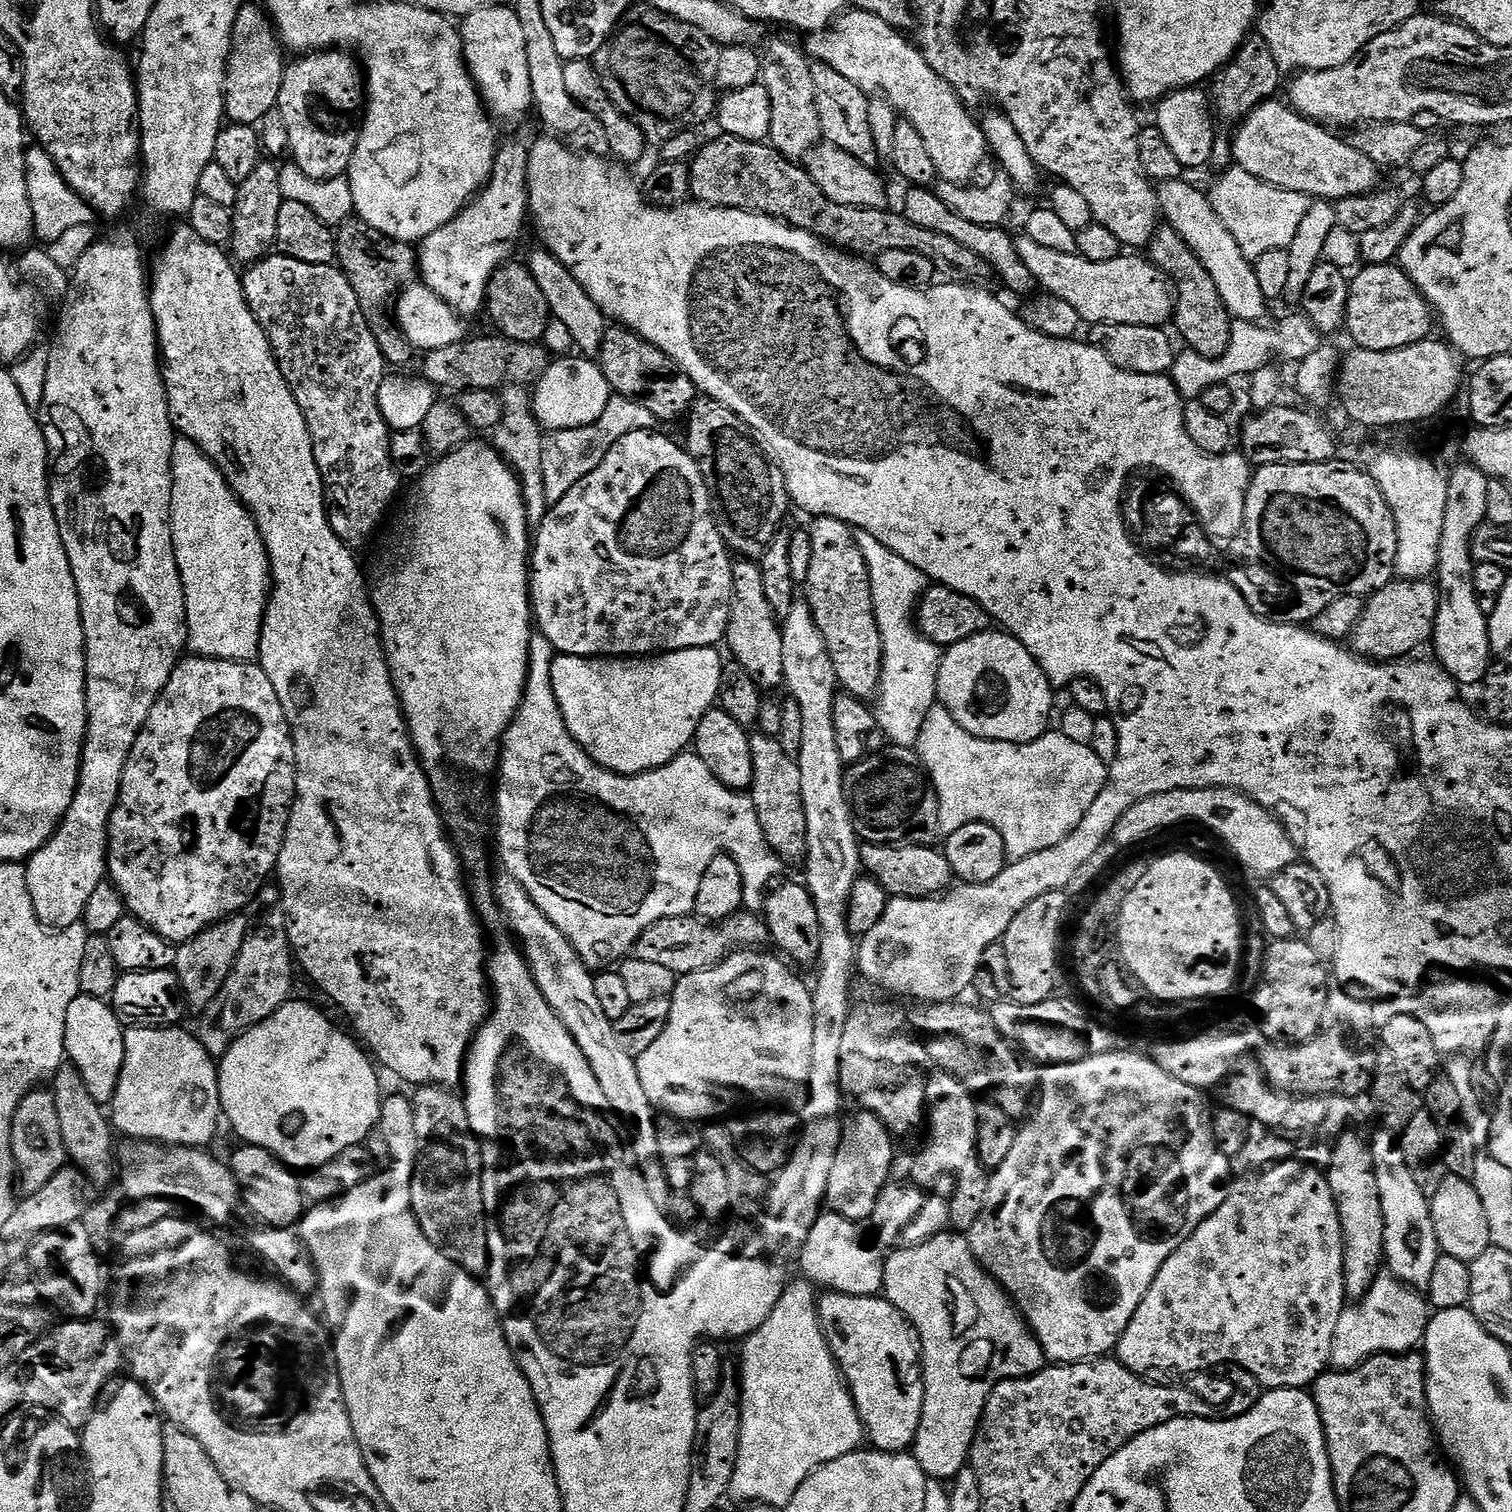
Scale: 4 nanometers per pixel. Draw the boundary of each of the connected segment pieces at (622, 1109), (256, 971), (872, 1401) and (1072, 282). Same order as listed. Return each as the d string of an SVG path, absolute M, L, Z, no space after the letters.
M507 874L495 877L494 895L499 911L504 911L513 934L517 936L515 939L528 961L533 979L538 982L538 988L542 990L560 1021L570 1030L582 1054L586 1054L590 1070L594 1070L594 1078L598 1078L598 1086L602 1086L602 1091L606 1094L606 1102L610 1102L613 1112L624 1121L630 1133L636 1165L646 1182L646 1190L650 1190L654 1202L667 1205L667 1200L673 1199L674 1193L668 1184L666 1170L658 1152L658 1109L650 1102L650 1097L642 1087L642 1078L638 1078L637 1057L626 1054L624 1047L618 1043L618 1034L614 1034L614 1022L606 1018L602 1005L598 1003L598 994L594 994L596 976L576 953L566 934L562 934L562 930L558 930L558 926L554 926L554 922L550 922L546 914L542 914L542 910L538 908L534 898L530 898L528 889L522 886L522 882L518 882L518 878Z
M269 882L260 889L258 904L261 904L260 913L255 917L251 917L248 933L246 934L246 942L242 946L242 950L238 954L236 964L230 970L230 978L226 978L226 982L222 986L222 990L218 990L218 998L214 998L214 1002L210 1002L208 1008L203 1009L200 1020L200 1032L198 1031L198 1039L205 1050L213 1058L219 1058L226 1054L226 1050L230 1050L230 1046L241 1032L248 1028L253 1028L258 1022L262 1022L266 1018L270 1018L270 1014L274 1014L274 1010L278 1010L287 1000L293 999L292 992L292 968L294 972L294 957L292 955L292 947L290 946L290 938L286 930L286 918L284 910L281 907L282 893L275 883Z
M828 1290L819 1297L818 1307L824 1338L856 1402L856 1409L864 1422L867 1443L878 1452L908 1452L916 1443L924 1405L924 1365L920 1335L916 1333L912 1321L879 1295L852 1297Z
M1023 234L1017 235L1015 241L1018 254L1022 258L1022 262L1026 262L1030 274L1034 274L1037 285L1045 293L1057 295L1063 301L1070 302L1085 325L1137 324L1138 326L1159 328L1167 325L1167 320L1169 323L1173 319L1176 306L1174 285L1161 268L1143 255L1122 254L1110 262L1086 262L1086 258L1075 254L1067 256L1062 254L1062 250L1049 250L1047 246L1042 246L1040 243L1034 242L1034 238Z

